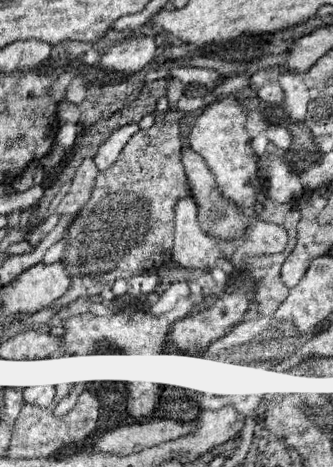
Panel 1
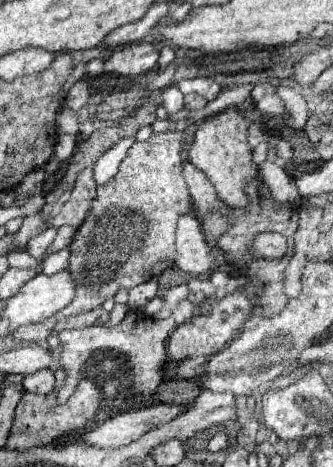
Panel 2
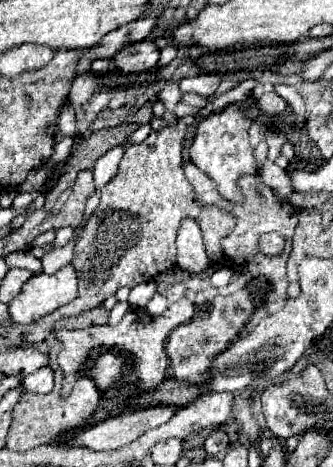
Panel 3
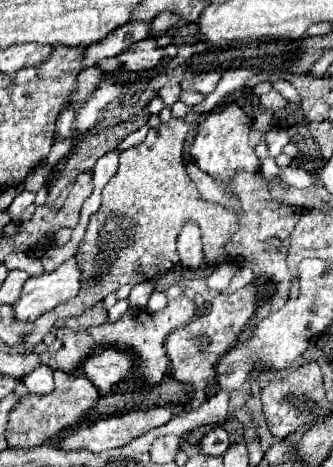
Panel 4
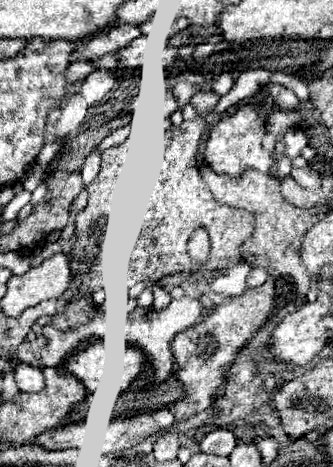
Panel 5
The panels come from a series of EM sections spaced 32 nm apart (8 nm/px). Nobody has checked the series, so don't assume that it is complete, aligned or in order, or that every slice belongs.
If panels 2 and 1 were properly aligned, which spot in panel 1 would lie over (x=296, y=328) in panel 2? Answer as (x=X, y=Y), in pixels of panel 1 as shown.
(x=296, y=318)

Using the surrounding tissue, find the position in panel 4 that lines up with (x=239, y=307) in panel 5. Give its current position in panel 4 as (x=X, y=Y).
(x=229, y=305)

